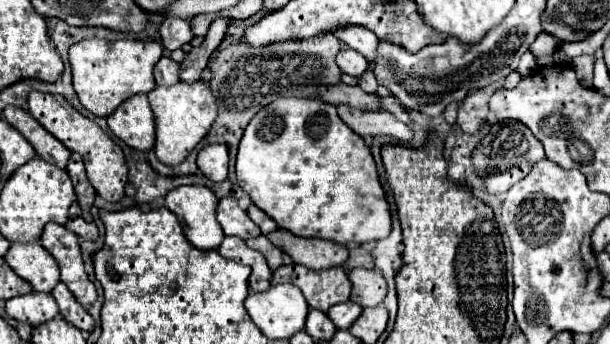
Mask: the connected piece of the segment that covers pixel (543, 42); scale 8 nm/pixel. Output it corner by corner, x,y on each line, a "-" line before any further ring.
541,34
541,36
533,42
531,52
535,54
535,58
537,58
537,62
539,62
541,66
551,66
551,64
553,64
551,54
559,48
559,44
561,44
559,38
555,38
555,36
551,36
551,34

